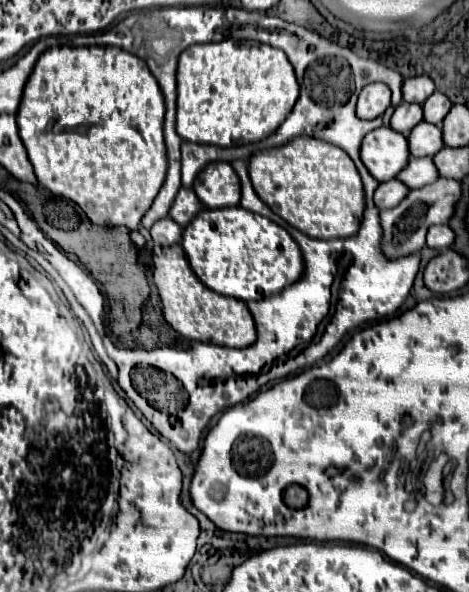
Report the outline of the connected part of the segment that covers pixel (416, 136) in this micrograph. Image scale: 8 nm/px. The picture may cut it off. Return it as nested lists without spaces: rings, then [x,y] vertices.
[[[418,123],[410,133],[408,133],[408,151],[410,157],[434,157],[442,149],[442,137],[440,137],[440,127],[432,123]]]

